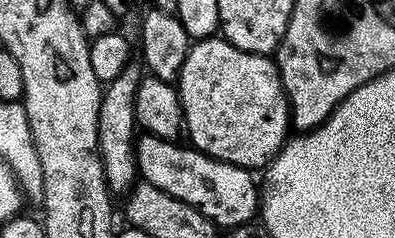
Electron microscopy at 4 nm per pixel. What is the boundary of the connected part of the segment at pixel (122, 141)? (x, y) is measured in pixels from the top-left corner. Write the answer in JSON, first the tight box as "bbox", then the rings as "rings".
{"bbox":[99,63,144,194],"rings":[[[138,63],[127,64],[117,78],[106,81],[99,98],[99,153],[103,163],[103,173],[107,179],[107,188],[112,194],[130,192],[139,176],[139,166],[135,157],[137,143],[135,103],[137,86],[143,81],[144,75],[144,69]]]}

